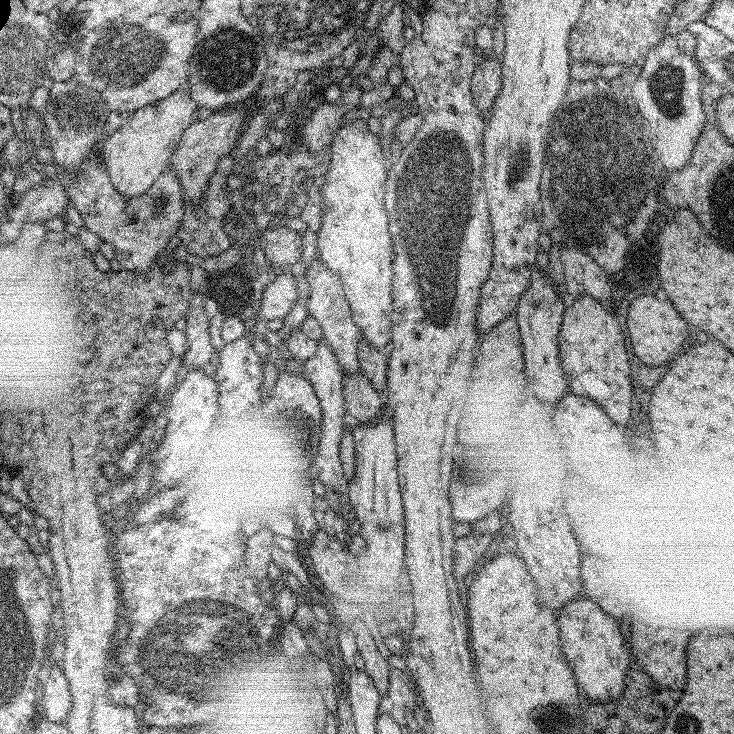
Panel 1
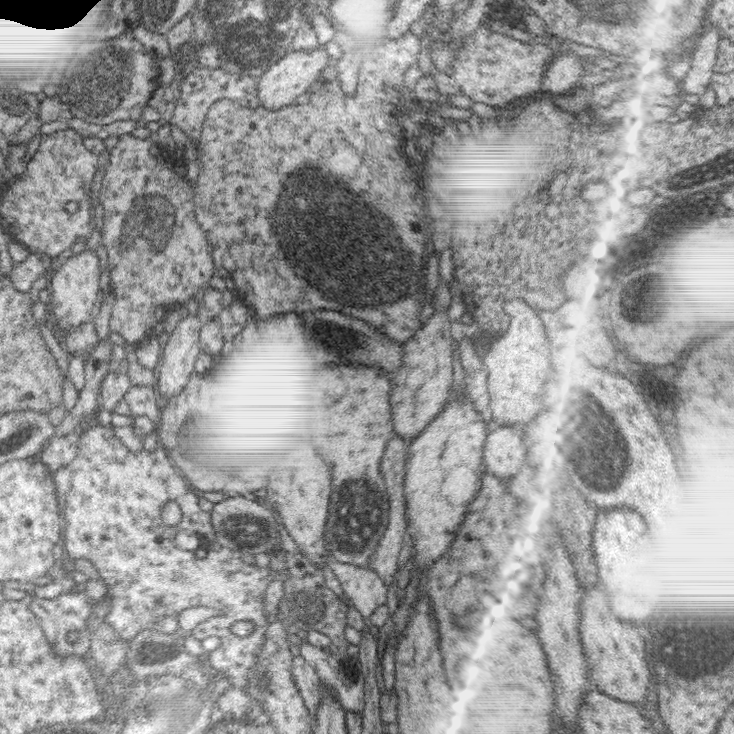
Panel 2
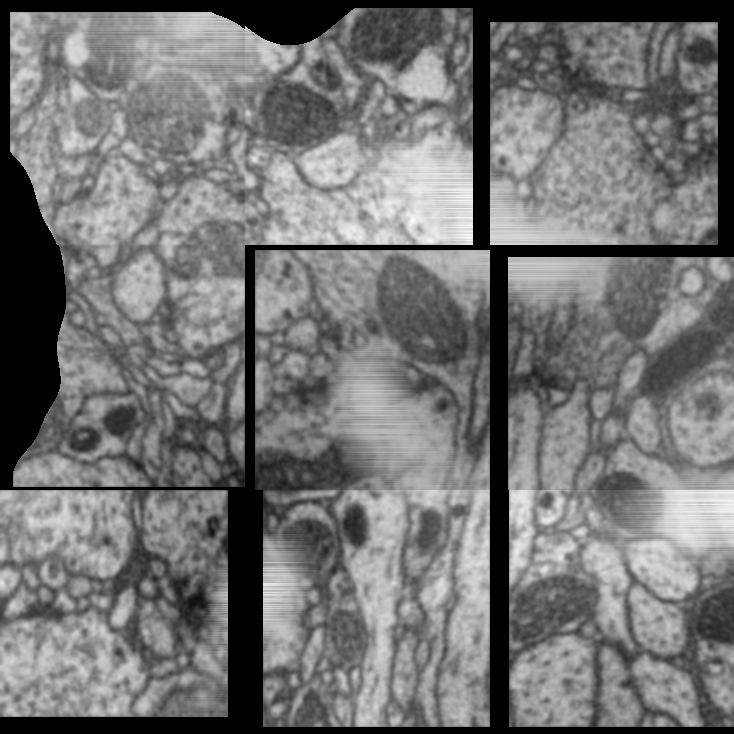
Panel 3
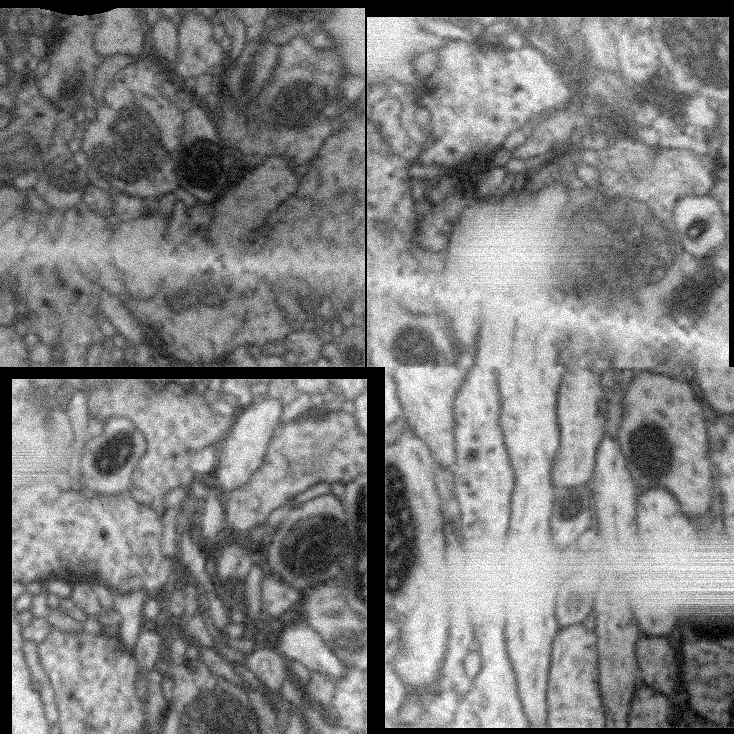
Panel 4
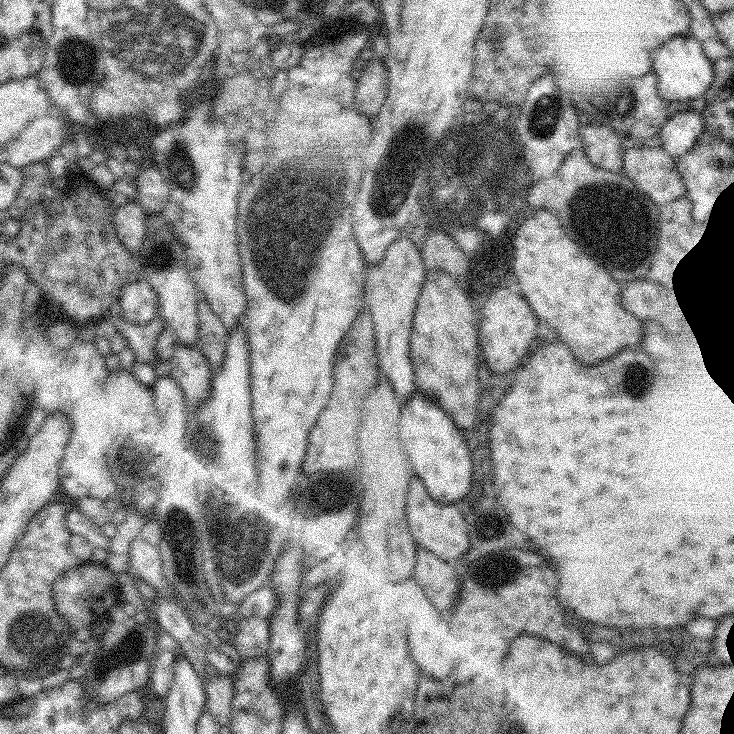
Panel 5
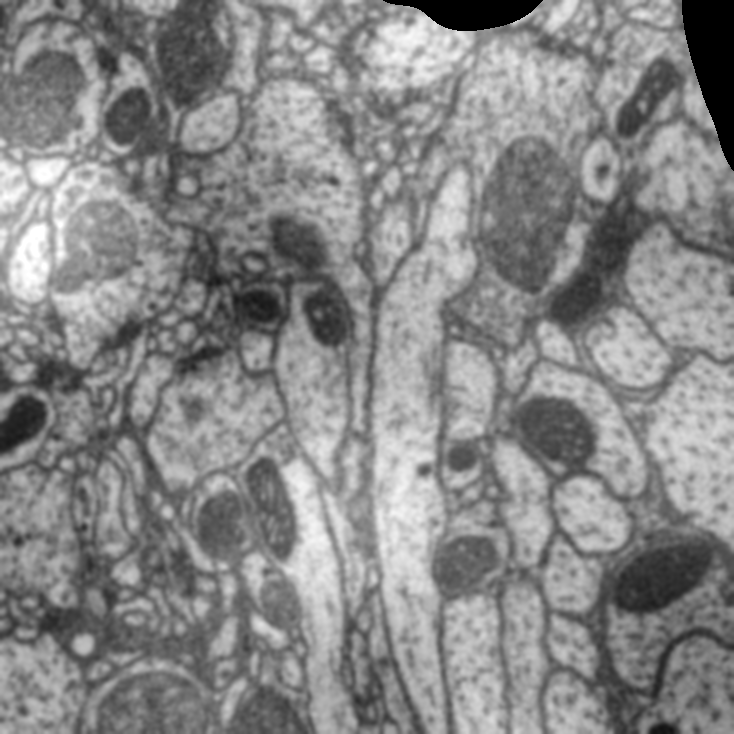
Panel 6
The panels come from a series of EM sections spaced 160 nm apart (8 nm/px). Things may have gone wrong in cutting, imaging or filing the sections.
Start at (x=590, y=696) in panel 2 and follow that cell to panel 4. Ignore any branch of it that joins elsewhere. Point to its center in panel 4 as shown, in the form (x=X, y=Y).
(x=658, y=663)

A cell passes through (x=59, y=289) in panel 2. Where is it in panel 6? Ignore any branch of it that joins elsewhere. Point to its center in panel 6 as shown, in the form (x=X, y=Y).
(x=30, y=267)

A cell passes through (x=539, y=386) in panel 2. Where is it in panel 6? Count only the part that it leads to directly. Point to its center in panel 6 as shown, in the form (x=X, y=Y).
(x=471, y=380)

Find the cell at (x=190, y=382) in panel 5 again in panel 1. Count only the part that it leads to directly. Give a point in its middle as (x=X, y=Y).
(x=361, y=400)

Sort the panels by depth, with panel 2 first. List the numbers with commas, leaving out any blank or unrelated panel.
2, 3, 6, 4, 1, 5

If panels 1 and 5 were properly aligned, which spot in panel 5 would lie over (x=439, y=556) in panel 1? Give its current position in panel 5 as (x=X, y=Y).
(x=303, y=579)

